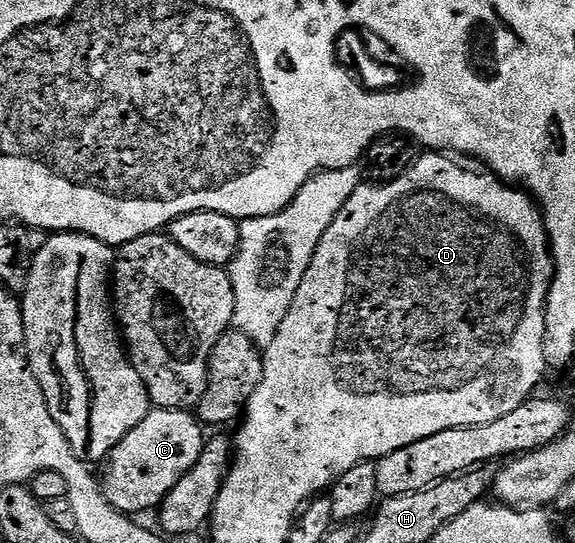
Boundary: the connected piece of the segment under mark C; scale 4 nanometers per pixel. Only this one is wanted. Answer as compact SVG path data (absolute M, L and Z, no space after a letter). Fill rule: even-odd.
M149 409L142 424L108 453L102 466L102 493L108 503L123 514L140 516L143 510L155 511L166 492L198 464L205 441L205 427L192 410Z

